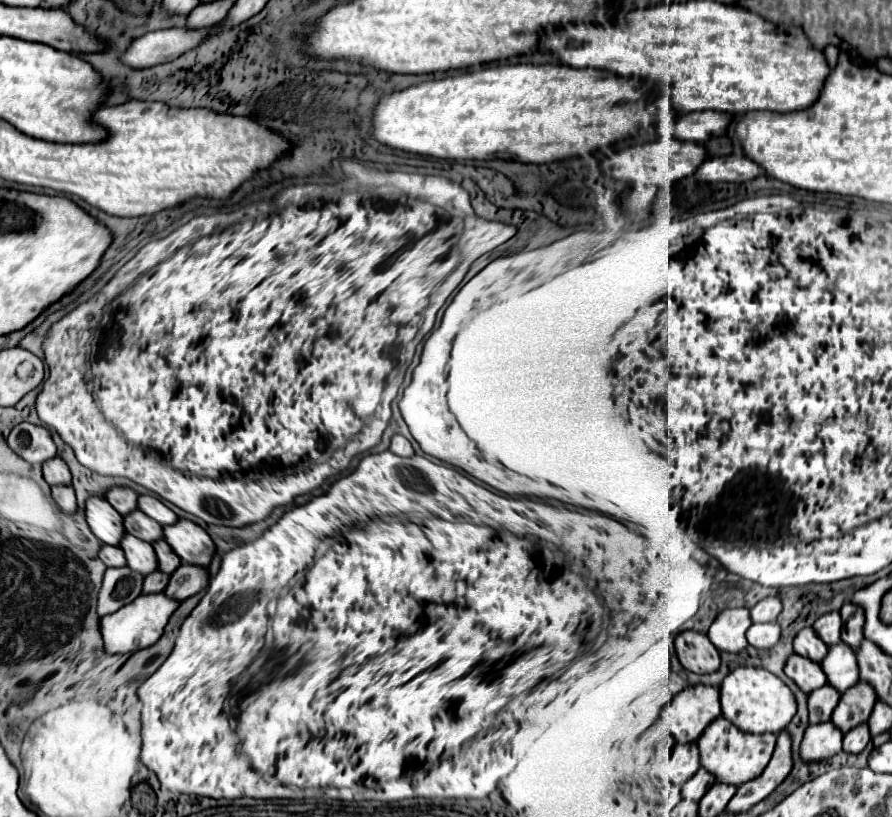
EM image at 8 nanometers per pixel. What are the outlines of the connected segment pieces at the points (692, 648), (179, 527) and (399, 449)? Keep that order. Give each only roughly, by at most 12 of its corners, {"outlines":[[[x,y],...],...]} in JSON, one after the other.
{"outlines":[[[706,633],[676,637],[680,663],[694,673],[714,673],[720,653]],[[188,519],[166,525],[164,539],[184,563],[208,567],[216,545]],[[402,435],[392,437],[390,451],[402,457],[414,455],[410,441]]]}

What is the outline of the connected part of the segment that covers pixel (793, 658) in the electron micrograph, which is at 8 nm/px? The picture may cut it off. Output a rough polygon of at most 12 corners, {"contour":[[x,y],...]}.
{"contour":[[790,655],[784,671],[804,693],[826,685],[822,665]]}

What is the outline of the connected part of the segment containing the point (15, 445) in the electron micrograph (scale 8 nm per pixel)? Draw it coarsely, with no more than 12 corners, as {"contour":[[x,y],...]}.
{"contour":[[16,425],[8,445],[28,463],[56,457],[42,425]]}

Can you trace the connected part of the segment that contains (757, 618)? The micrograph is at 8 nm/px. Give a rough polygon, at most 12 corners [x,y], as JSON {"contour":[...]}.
{"contour":[[766,597],[750,609],[754,623],[776,621],[780,597]]}

